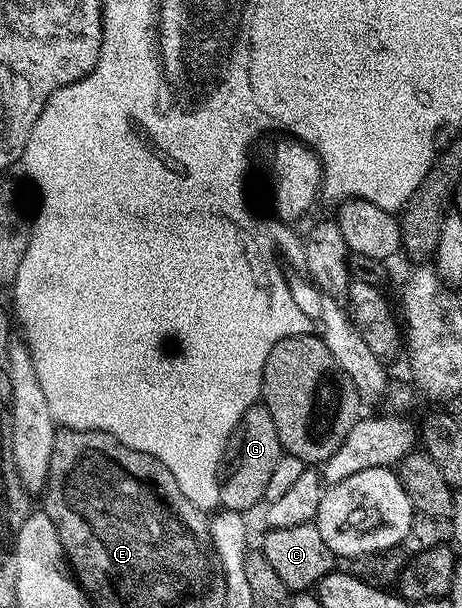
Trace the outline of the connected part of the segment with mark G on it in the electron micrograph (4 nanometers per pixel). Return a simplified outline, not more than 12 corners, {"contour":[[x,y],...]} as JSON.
{"contour":[[268,407],[244,411],[226,446],[223,510],[263,504],[284,456]]}

